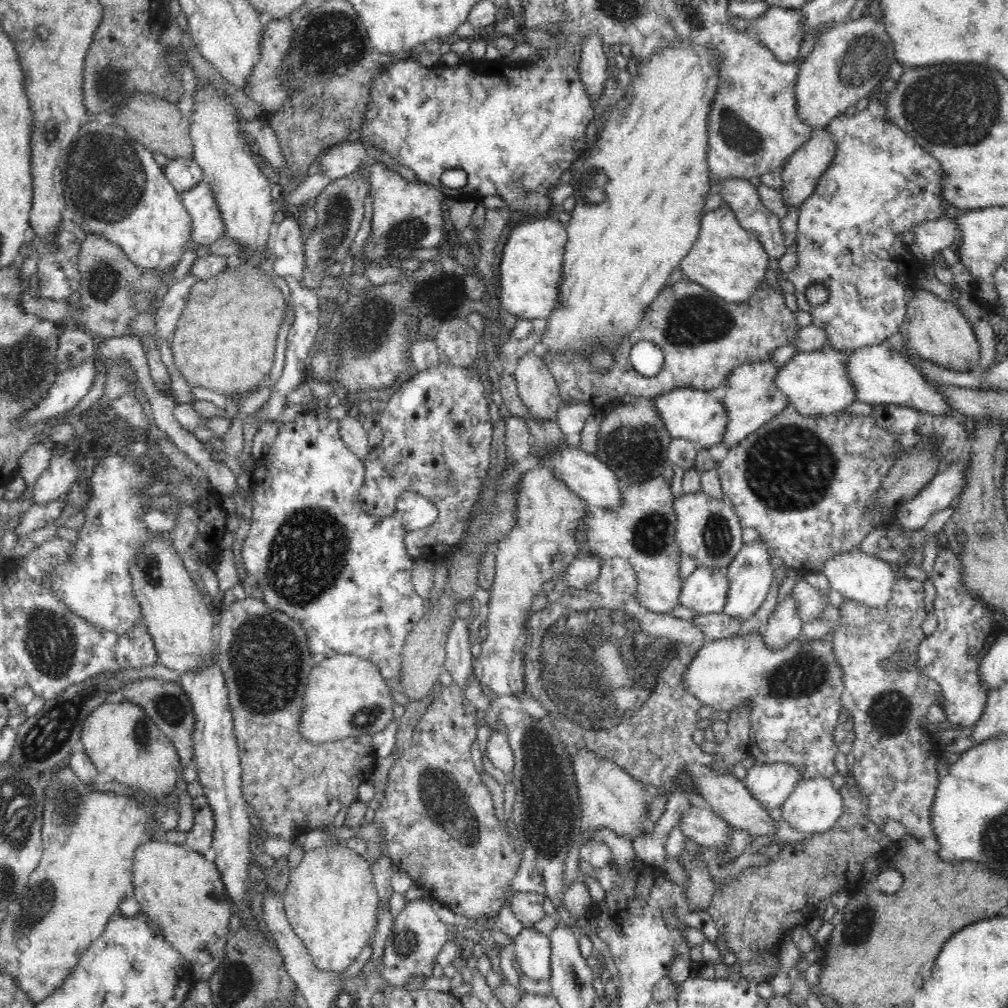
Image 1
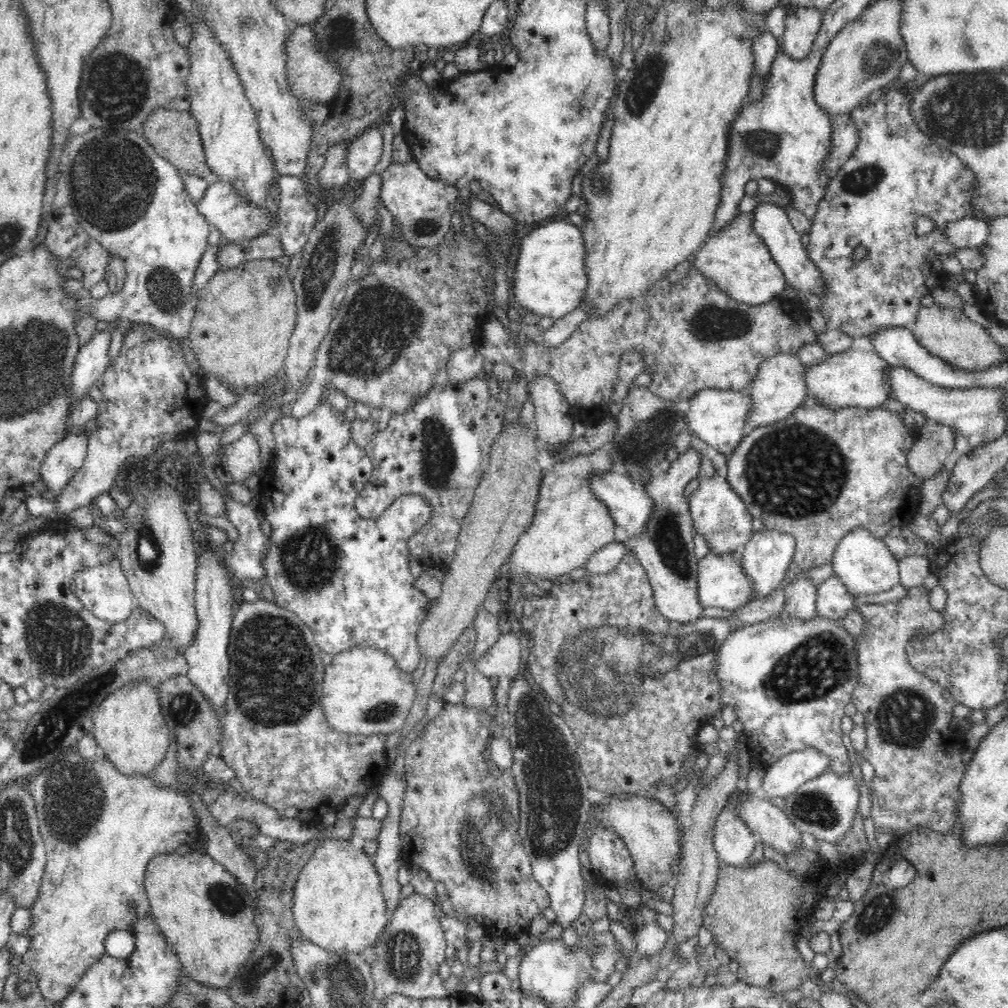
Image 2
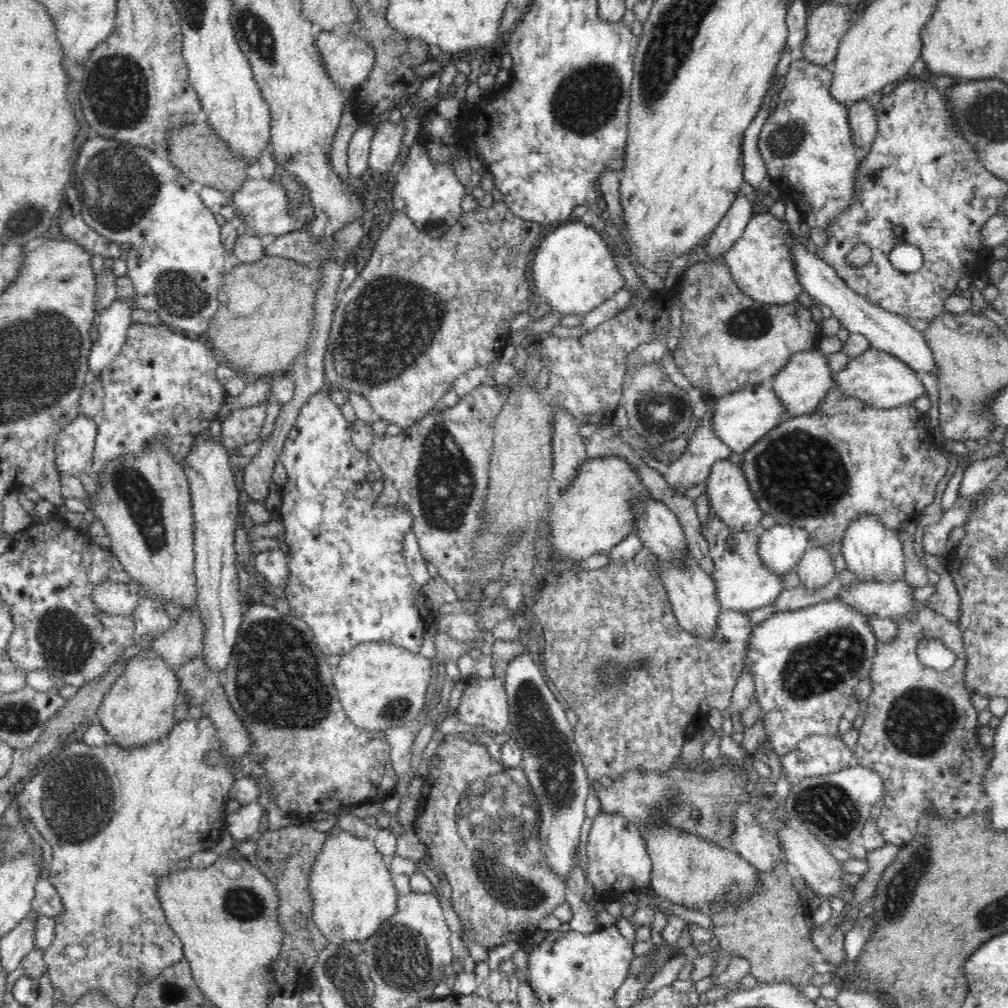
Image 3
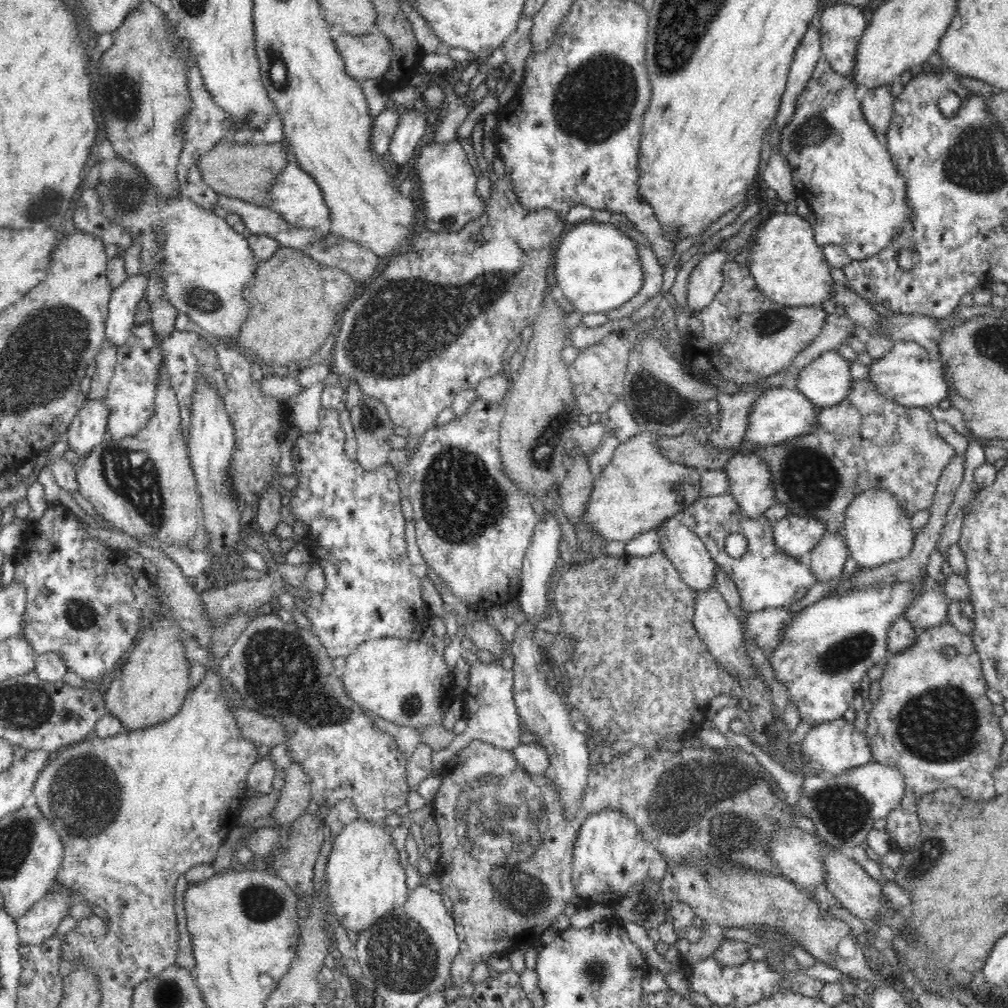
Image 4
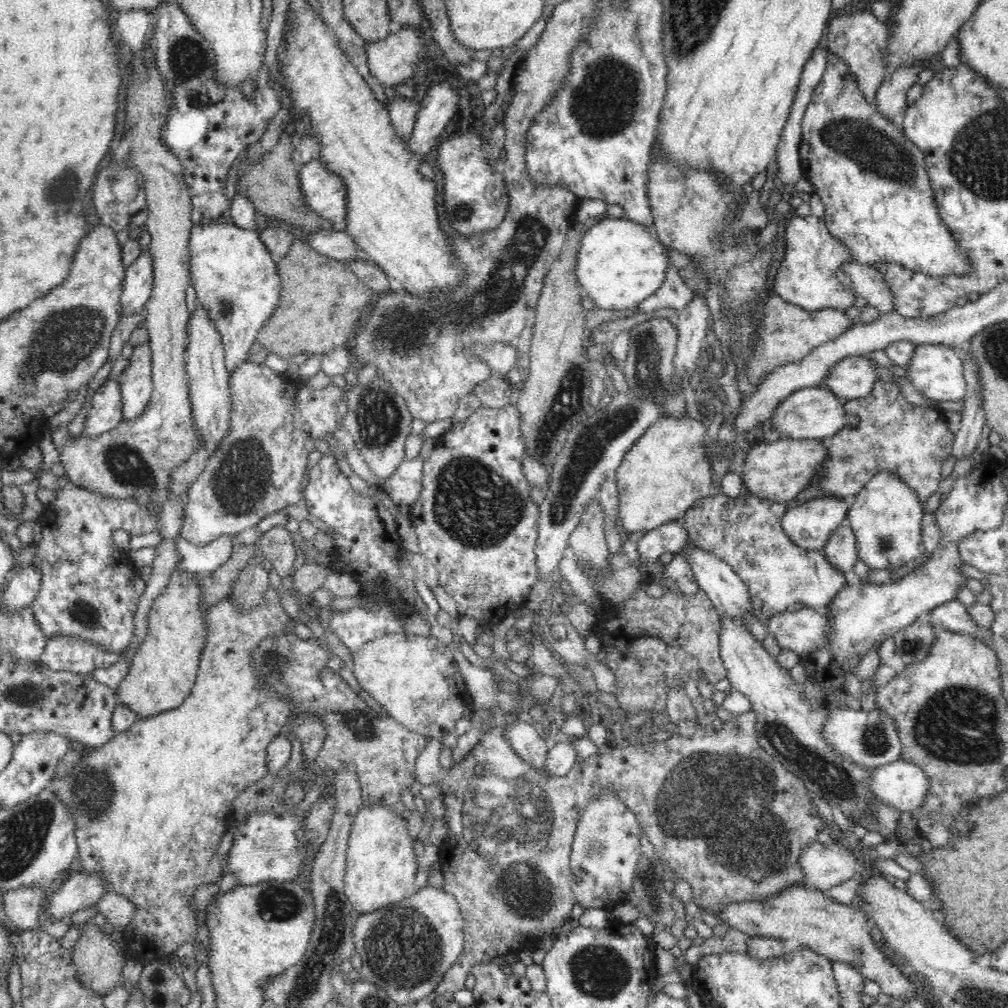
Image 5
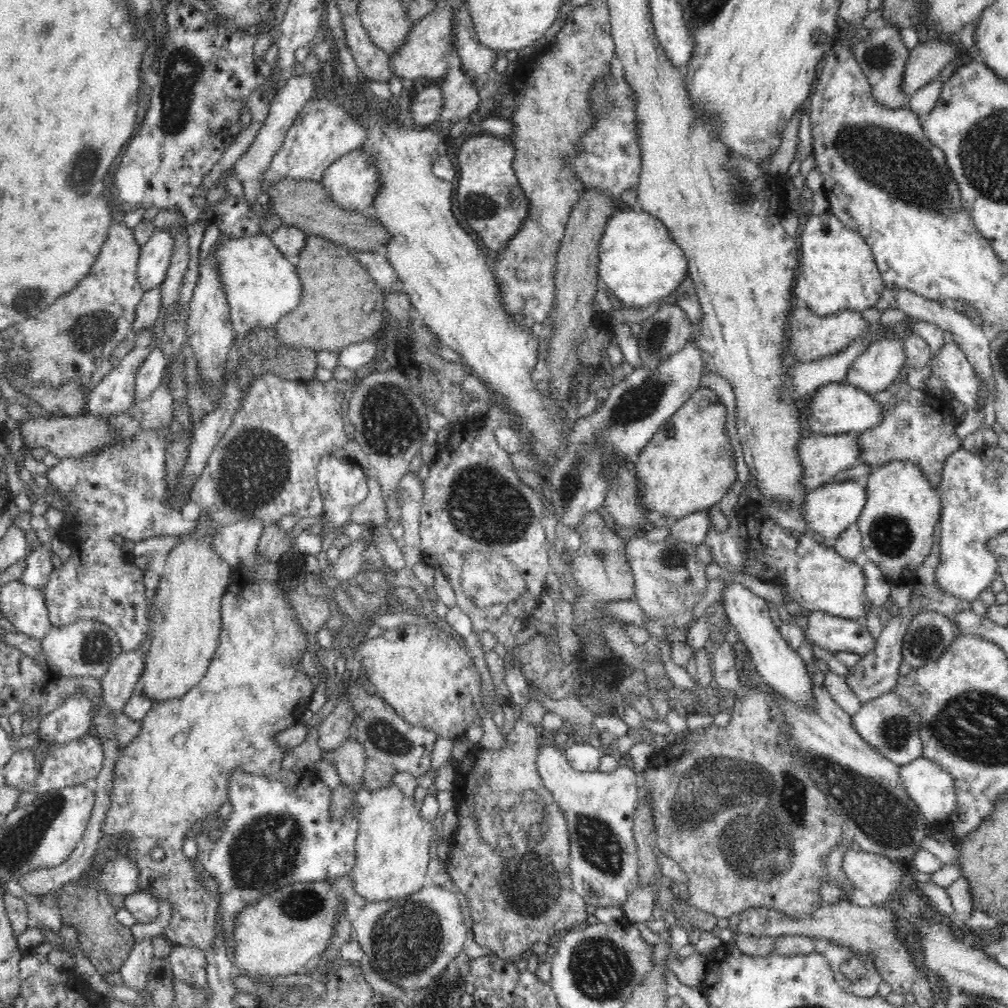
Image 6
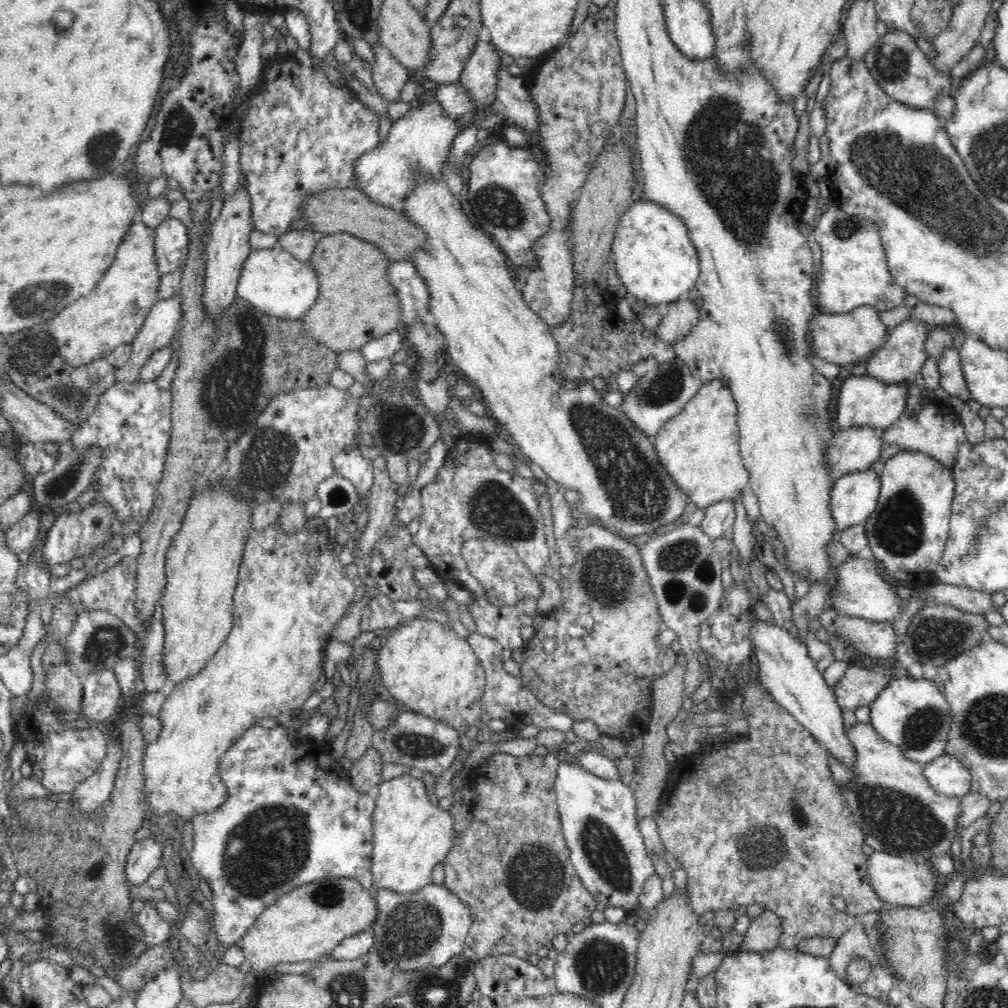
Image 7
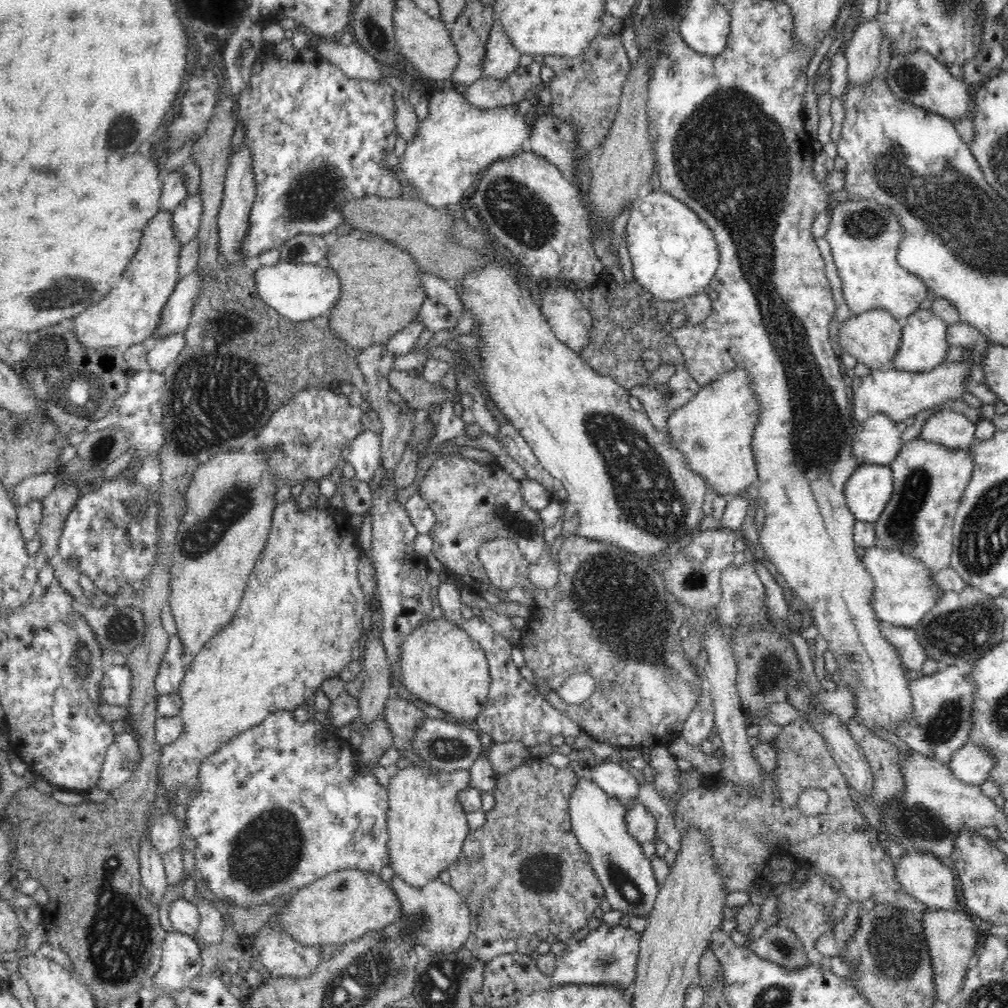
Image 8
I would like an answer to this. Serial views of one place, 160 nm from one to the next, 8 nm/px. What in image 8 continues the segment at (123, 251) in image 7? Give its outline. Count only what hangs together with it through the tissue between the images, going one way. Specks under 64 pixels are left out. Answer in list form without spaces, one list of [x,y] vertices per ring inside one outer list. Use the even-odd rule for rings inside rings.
[[[160,212],[148,221],[142,229],[140,244],[132,259],[126,265],[121,279],[111,288],[104,299],[86,308],[72,319],[70,331],[78,343],[86,349],[128,348],[136,344],[150,343],[156,334],[162,316],[162,309],[169,301],[178,278],[181,242],[174,236],[171,226],[172,212]]]

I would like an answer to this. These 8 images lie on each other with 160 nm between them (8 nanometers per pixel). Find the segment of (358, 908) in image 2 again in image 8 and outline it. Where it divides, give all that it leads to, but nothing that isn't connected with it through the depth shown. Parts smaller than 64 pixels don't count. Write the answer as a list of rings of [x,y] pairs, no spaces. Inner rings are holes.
[[[416,765],[404,769],[396,769],[391,773],[388,789],[388,859],[387,865],[394,870],[406,885],[414,888],[426,886],[428,881],[438,878],[447,866],[456,862],[462,854],[462,846],[467,839],[470,829],[467,824],[466,812],[458,802],[457,796],[460,790],[468,787],[470,771],[460,769],[454,771],[440,770],[436,767],[421,768]]]

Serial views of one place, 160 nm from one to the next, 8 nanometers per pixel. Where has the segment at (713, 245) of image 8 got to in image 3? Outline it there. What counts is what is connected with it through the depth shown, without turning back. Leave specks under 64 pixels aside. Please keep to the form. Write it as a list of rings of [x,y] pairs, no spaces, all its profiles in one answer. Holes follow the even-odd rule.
[[[580,221],[566,222],[538,242],[531,262],[533,292],[560,314],[583,315],[594,310],[624,286],[608,243],[595,229]]]

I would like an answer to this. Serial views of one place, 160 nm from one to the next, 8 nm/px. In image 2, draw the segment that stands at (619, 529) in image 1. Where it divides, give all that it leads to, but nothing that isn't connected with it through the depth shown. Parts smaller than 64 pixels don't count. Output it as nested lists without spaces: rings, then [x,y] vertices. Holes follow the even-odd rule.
[[[690,446],[679,455],[666,472],[656,473],[643,486],[654,503],[653,513],[645,529],[637,537],[628,537],[620,530],[621,541],[628,552],[634,553],[647,572],[658,611],[670,621],[690,623],[704,618],[704,607],[698,600],[698,565],[695,557],[693,522],[685,492],[692,478],[700,479],[700,453]]]

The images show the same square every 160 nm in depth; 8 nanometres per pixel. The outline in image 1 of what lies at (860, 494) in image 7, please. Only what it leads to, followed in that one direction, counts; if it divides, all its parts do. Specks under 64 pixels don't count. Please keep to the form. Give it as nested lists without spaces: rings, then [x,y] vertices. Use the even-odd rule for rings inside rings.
[[[758,539],[750,544],[745,544],[734,560],[727,568],[726,578],[728,579],[728,596],[722,613],[732,619],[748,621],[759,610],[764,602],[772,580],[778,576],[778,572],[770,565],[771,554],[763,540]]]

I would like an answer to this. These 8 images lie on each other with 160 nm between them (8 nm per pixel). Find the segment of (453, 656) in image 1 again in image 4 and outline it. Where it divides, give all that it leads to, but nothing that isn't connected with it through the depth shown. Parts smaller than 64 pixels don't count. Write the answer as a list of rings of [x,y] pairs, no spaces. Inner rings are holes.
[[[476,660],[471,663],[469,683],[461,695],[465,703],[463,713],[467,727],[461,735],[454,737],[454,742],[448,748],[432,751],[432,768],[437,773],[441,773],[452,755],[462,750],[471,740],[480,739],[510,752],[520,744],[520,735],[524,731],[521,730],[522,724],[515,705],[513,680],[512,669],[503,668],[499,660],[491,663]]]

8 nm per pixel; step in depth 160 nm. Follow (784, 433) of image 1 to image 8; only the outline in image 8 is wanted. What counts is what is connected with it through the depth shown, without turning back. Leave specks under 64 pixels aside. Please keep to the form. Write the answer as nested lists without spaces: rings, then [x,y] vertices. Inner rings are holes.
[[[942,410],[928,418],[919,437],[926,442],[937,442],[950,450],[967,450],[976,442],[976,424],[966,415],[954,410]]]

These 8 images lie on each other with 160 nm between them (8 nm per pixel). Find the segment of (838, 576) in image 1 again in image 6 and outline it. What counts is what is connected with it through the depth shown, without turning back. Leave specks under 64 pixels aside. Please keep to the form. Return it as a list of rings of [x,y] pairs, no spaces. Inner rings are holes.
[[[896,460],[888,463],[871,473],[865,488],[867,501],[856,523],[861,532],[863,552],[878,565],[884,576],[895,584],[914,585],[915,574],[932,548],[934,526],[941,520],[942,499],[938,488],[926,481],[926,475],[913,462]]]

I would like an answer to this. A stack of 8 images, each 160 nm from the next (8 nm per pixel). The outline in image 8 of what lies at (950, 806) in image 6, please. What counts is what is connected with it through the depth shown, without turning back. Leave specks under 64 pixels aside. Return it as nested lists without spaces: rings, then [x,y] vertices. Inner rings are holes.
[[[968,742],[951,756],[947,765],[958,780],[981,785],[988,780],[994,763],[993,756],[983,746]]]

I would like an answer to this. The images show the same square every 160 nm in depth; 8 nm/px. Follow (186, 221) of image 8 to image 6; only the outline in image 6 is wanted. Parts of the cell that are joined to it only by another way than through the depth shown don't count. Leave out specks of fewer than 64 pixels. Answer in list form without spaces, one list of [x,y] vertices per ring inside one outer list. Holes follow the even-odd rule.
[[[169,228],[156,229],[152,238],[141,247],[138,266],[138,284],[148,292],[152,288],[159,288],[166,276],[171,261],[174,239]]]

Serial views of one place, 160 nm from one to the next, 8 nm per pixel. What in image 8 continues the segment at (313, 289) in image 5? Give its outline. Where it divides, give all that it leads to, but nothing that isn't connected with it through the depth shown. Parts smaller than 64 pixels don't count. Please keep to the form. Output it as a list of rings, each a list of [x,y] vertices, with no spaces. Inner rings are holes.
[[[355,229],[346,235],[330,239],[325,264],[334,270],[341,282],[340,298],[326,314],[329,327],[338,339],[354,349],[362,350],[373,345],[386,344],[402,327],[415,320],[425,301],[426,293],[419,281],[419,274],[422,272],[415,258],[405,249],[373,232]]]

